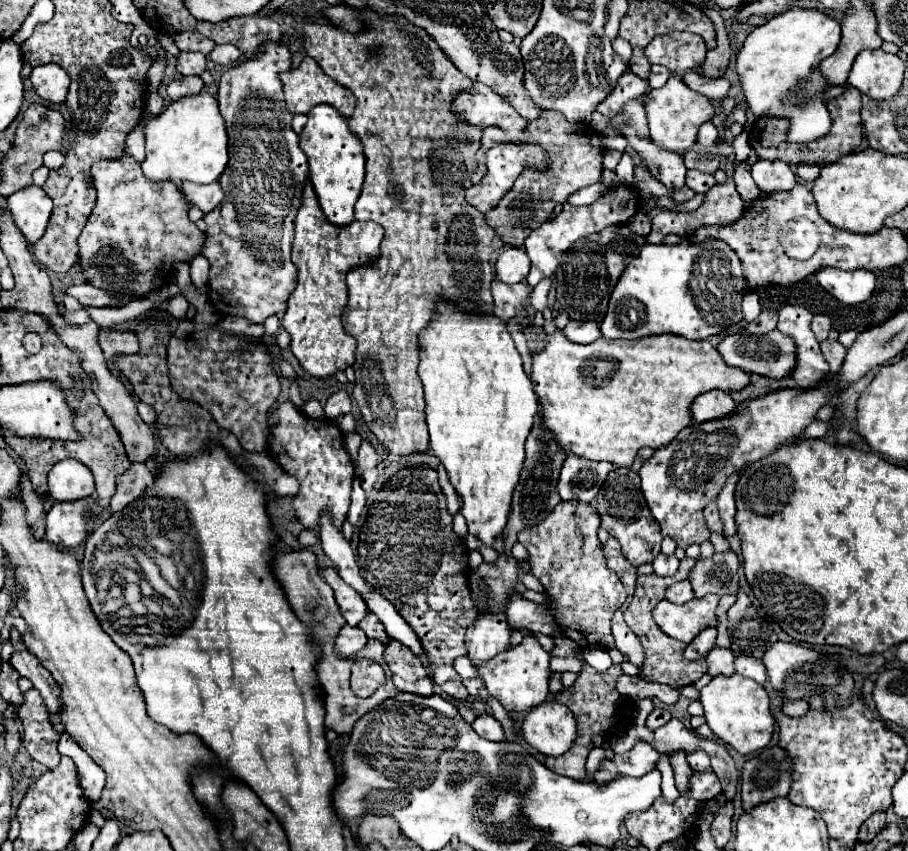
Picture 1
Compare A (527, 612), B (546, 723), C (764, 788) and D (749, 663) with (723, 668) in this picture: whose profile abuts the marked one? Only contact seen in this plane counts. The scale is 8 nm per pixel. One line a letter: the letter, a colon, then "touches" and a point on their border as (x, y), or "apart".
A: apart
B: apart
C: apart
D: touches (733, 664)

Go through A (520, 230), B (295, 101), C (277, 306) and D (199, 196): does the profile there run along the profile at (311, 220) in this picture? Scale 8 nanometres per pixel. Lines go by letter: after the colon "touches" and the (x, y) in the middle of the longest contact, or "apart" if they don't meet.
A: apart
B: apart
C: touches (291, 248)
D: apart

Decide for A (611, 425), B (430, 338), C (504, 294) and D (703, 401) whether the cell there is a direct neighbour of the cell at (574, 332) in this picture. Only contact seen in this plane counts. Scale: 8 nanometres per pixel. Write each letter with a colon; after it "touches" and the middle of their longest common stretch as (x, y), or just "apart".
A: touches (578, 343)
B: apart
C: apart
D: apart

